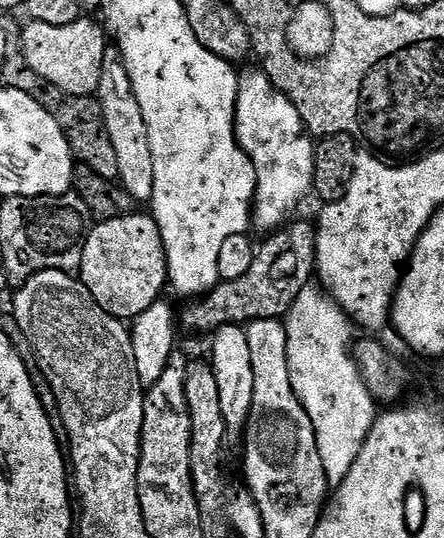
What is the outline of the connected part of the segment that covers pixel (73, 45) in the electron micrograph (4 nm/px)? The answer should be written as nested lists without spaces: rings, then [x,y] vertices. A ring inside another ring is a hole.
[[[81,17],[73,25],[28,22],[22,28],[24,61],[46,82],[67,95],[94,96],[99,90],[101,69],[109,50],[109,35],[102,22]]]

